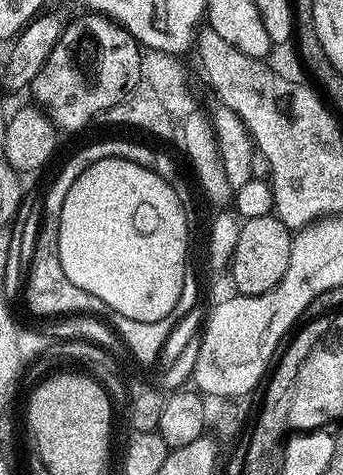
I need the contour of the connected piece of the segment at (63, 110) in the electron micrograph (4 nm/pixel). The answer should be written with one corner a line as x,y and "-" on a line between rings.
84,16
88,17
80,17
63,28
50,59
42,63
42,71
30,83
35,100
61,130
93,124
100,112
118,104
142,79
142,49
137,41
108,17

